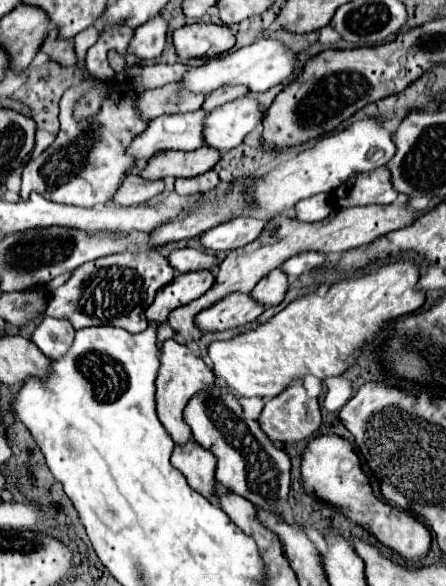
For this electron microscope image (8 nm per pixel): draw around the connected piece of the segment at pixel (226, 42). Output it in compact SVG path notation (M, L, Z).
M192 23L174 31L174 47L182 59L212 59L228 53L236 43L230 27L220 23Z

